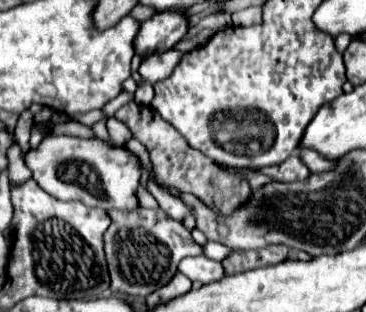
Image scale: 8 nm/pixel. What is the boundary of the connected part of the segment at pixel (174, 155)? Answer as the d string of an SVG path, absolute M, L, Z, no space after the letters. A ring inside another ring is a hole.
M129 102L115 112L115 118L123 120L129 126L133 138L137 138L139 142L145 144L145 148L149 150L151 162L153 162L155 178L161 184L173 186L181 192L191 192L199 200L203 200L209 208L213 208L221 214L229 214L237 206L241 206L243 202L249 200L251 188L245 178L241 178L237 174L229 174L227 170L217 166L211 158L189 148L189 144L185 144L185 138L169 122L165 122L165 120L161 120L161 116L157 116L155 108L147 108L147 106Z

